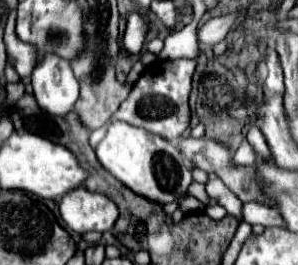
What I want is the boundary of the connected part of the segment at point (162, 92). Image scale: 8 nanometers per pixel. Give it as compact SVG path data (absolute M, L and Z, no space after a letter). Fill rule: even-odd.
M166 59L148 65L142 71L140 79L136 81L134 89L130 91L128 99L120 105L120 109L112 115L112 119L120 119L134 127L142 127L150 133L164 137L166 141L178 139L190 123L188 95L192 87L194 67L196 67L194 59Z

